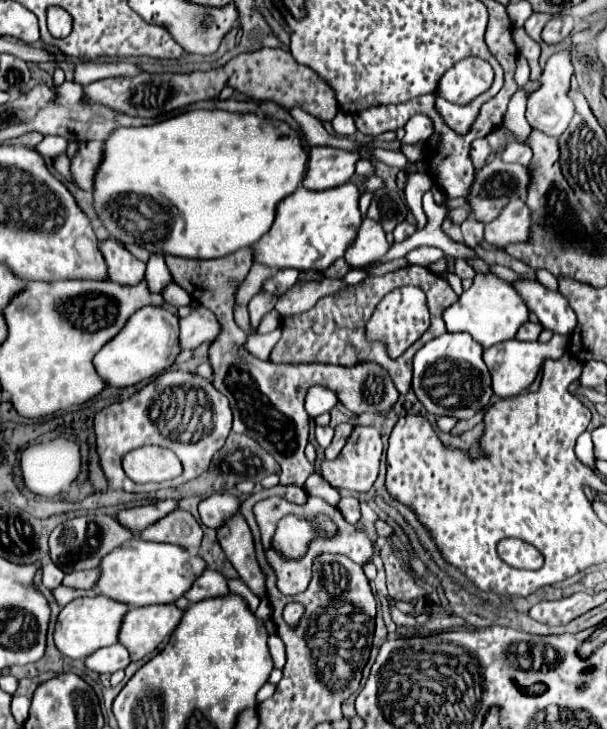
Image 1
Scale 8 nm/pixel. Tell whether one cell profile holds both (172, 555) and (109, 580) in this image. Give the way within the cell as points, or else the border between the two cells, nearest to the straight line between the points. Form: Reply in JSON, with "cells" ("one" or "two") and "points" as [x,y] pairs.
{"cells":"one","points":[[151,552]]}

